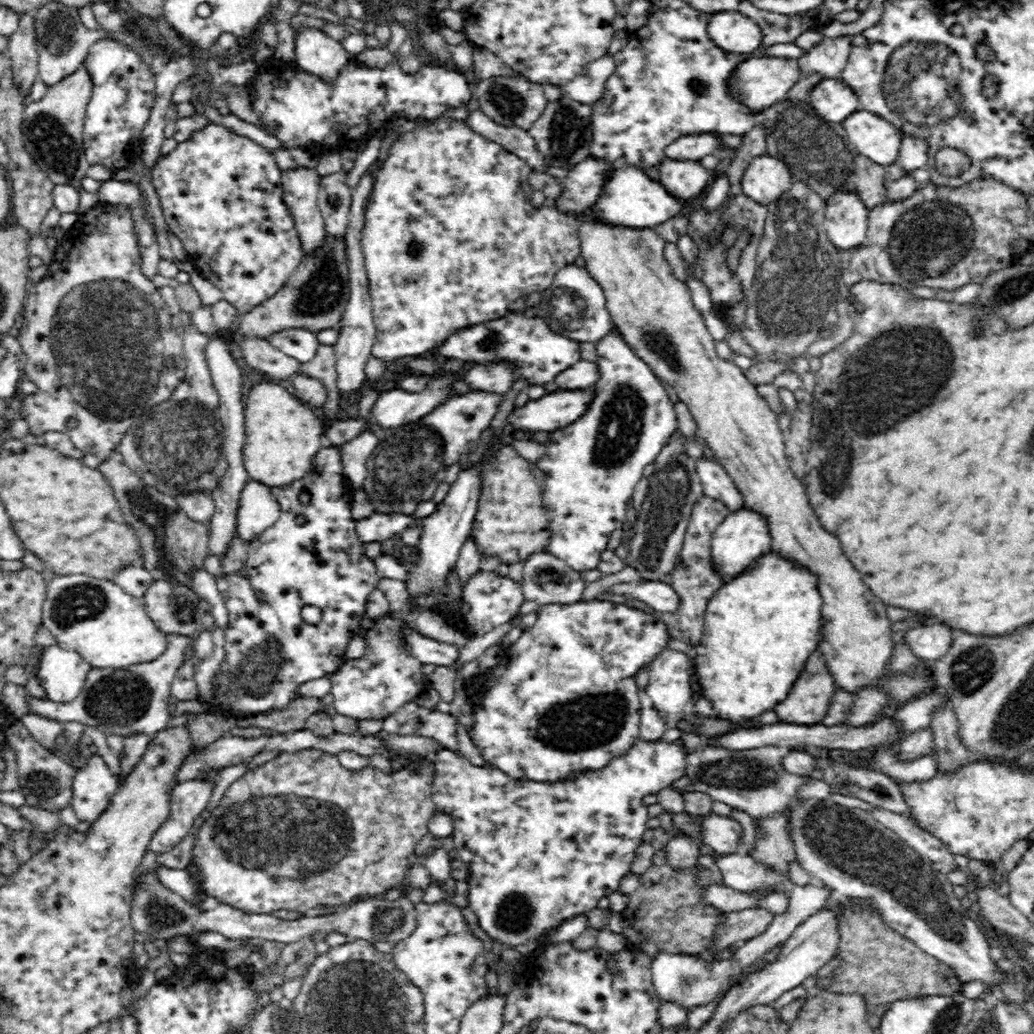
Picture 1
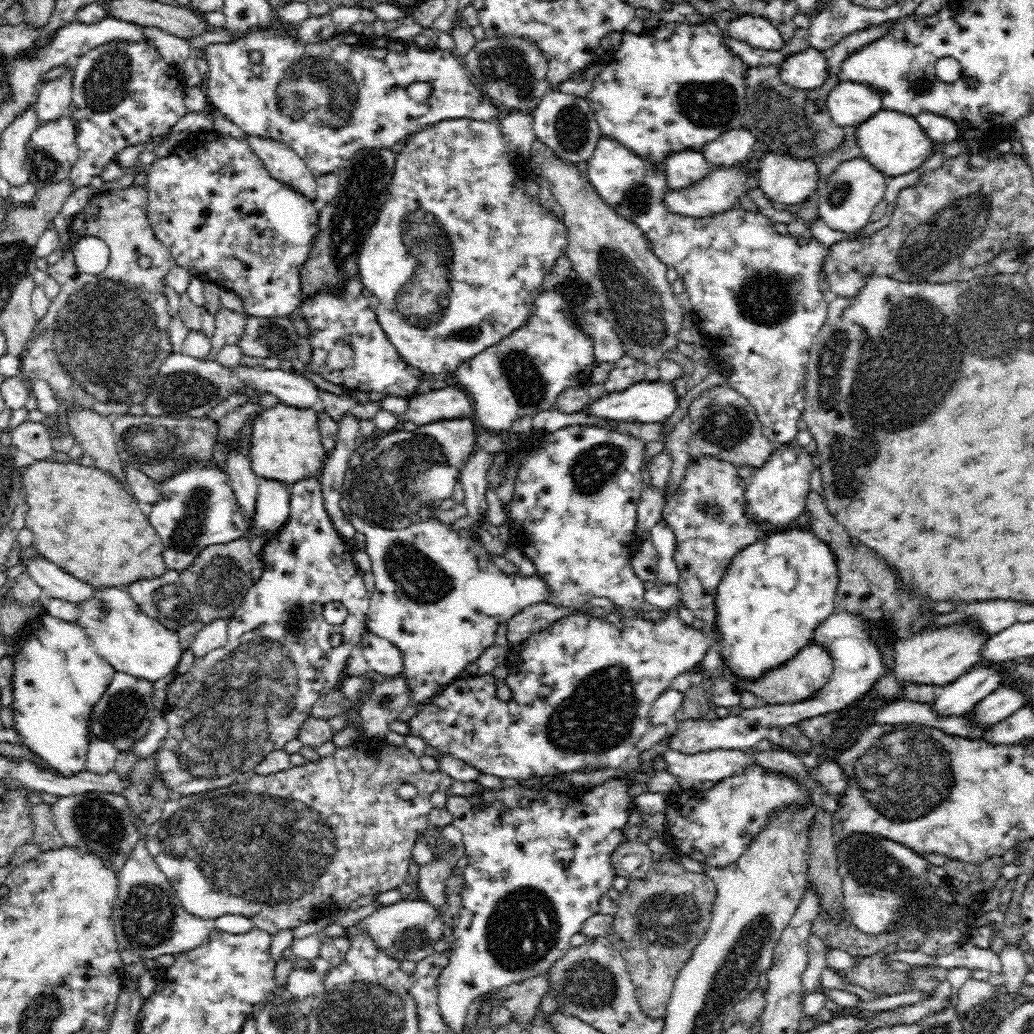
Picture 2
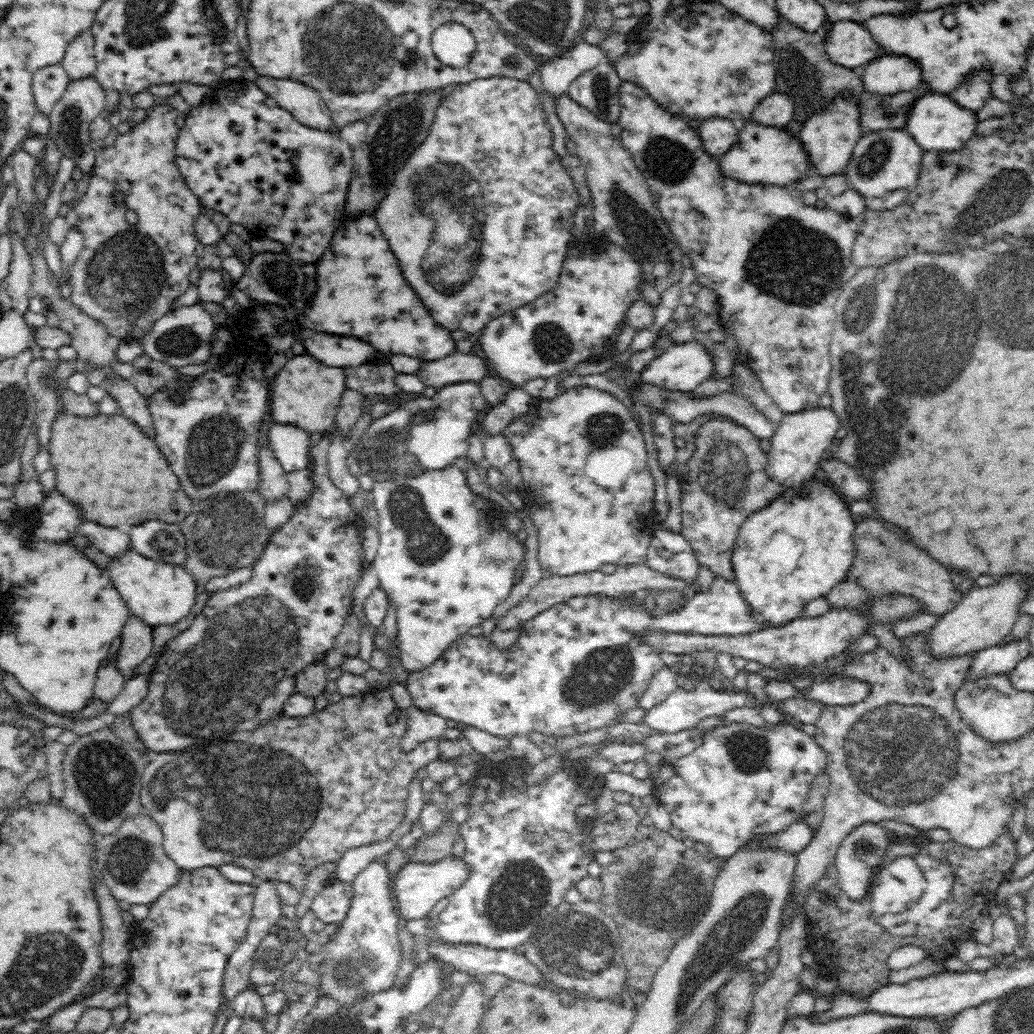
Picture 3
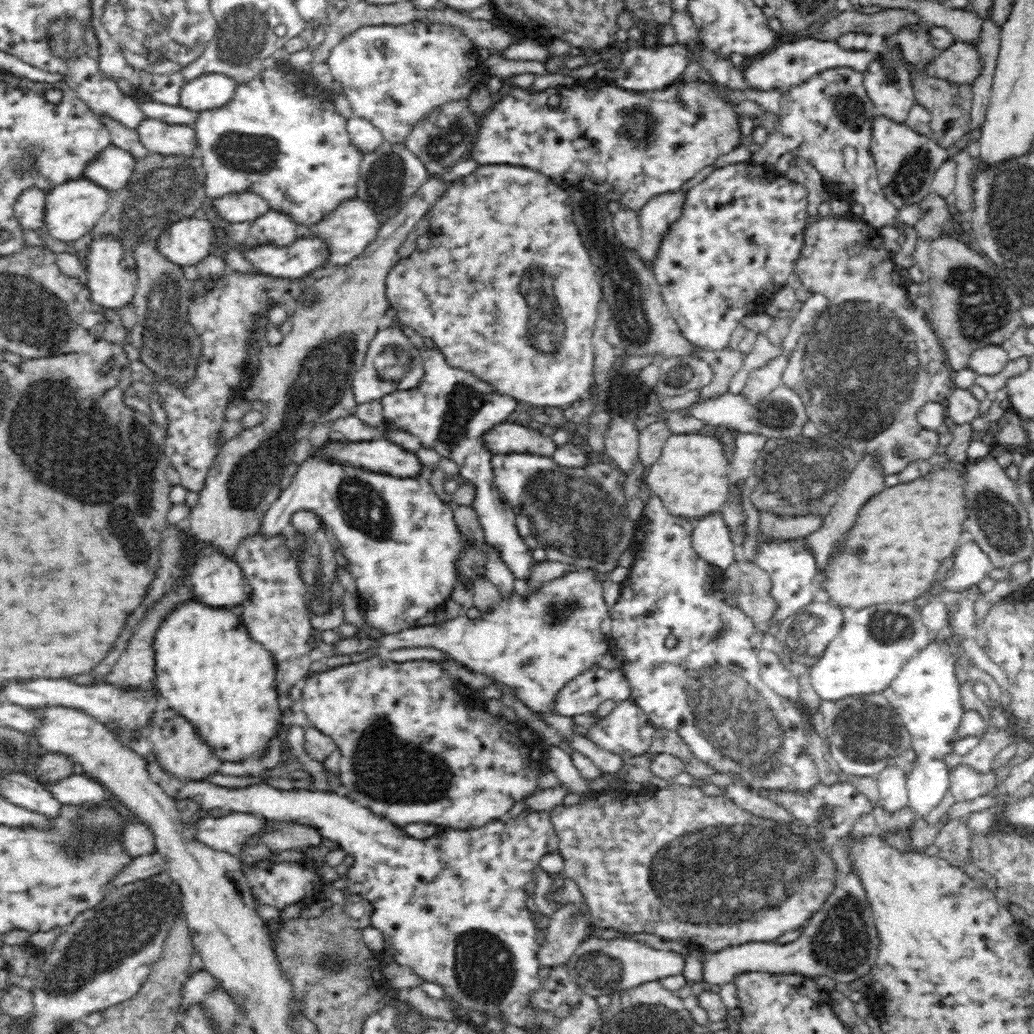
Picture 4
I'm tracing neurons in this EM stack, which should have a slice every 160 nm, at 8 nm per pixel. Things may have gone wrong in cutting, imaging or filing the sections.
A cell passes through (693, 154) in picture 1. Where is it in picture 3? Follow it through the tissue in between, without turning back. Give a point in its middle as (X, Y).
(778, 110)

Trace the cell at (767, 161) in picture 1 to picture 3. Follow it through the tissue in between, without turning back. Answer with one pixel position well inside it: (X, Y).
(830, 138)

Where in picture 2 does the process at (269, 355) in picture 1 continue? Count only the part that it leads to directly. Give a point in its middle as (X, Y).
(229, 326)

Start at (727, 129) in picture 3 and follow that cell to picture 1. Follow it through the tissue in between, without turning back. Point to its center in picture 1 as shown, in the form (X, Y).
(685, 179)

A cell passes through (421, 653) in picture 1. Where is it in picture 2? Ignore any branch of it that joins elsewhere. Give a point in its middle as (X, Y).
(384, 657)

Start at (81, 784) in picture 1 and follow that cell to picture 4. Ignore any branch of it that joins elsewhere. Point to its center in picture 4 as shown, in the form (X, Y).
(892, 796)

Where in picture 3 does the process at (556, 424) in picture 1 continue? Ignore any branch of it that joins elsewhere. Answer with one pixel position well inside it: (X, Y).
(682, 368)

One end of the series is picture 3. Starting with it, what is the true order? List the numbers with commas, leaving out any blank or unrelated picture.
3, 2, 4, 1

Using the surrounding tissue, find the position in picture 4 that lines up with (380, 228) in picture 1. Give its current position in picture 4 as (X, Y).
(580, 268)

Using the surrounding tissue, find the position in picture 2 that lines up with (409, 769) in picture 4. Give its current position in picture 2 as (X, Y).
(579, 718)

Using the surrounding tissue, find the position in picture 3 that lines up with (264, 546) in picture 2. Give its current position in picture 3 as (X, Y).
(275, 493)

